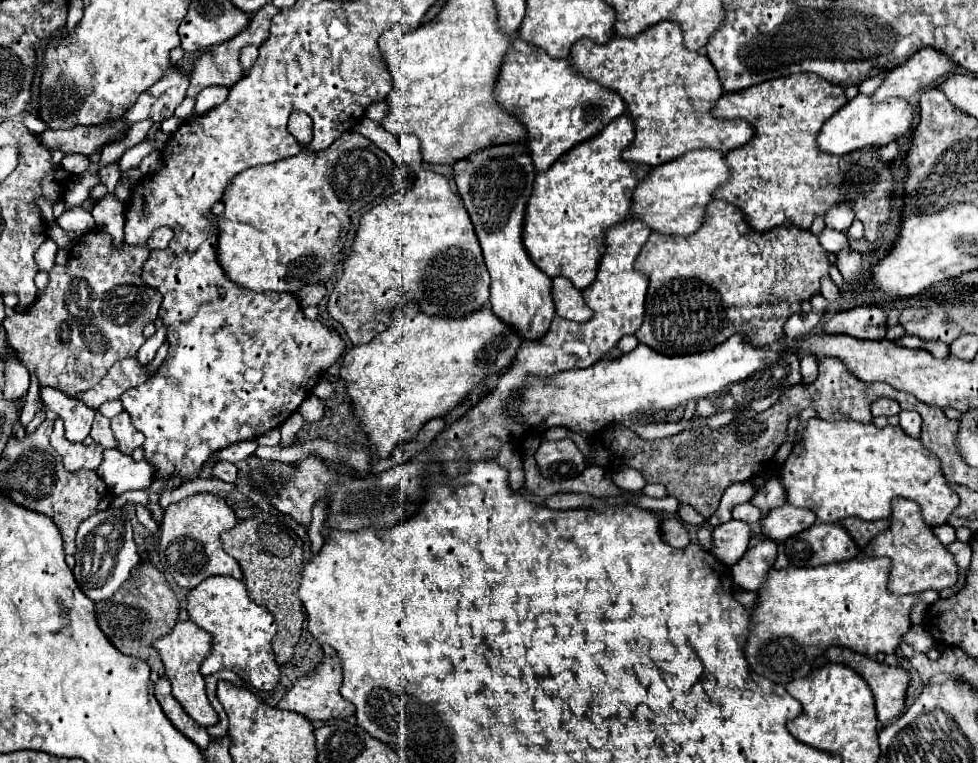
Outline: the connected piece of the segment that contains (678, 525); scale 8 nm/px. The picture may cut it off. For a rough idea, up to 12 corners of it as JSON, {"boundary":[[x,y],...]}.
{"boundary":[[665,519],[665,541],[687,547],[689,531],[679,519]]}

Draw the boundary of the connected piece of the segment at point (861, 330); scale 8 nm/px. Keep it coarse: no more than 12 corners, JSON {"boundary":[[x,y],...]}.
{"boundary":[[877,307],[837,311],[823,333],[883,339],[887,315]]}

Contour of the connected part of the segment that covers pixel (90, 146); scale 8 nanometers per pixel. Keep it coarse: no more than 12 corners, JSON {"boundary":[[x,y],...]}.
{"boundary":[[119,127],[47,129],[49,149],[93,155]]}

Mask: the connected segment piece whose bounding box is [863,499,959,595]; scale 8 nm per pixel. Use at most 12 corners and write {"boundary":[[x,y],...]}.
{"boundary":[[895,499],[863,555],[891,559],[895,595],[943,591],[957,563],[919,505]]}

